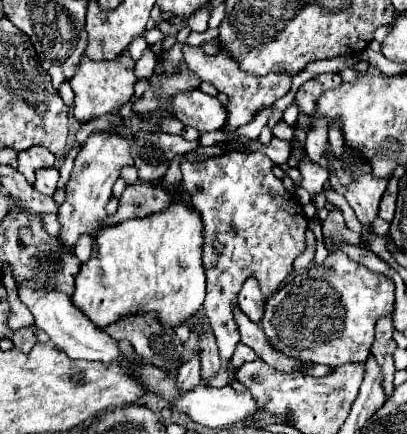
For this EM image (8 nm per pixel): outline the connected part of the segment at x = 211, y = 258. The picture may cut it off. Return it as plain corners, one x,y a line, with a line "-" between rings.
226,153
220,159
204,163
182,161
182,187
188,191
192,205
198,207
204,223
202,265
206,271
206,301
202,305
210,327
214,331
220,351
220,371
204,381
210,387
224,387
230,383
228,361
240,341
234,321
234,307
238,293
246,279
256,279
264,297
270,297
292,273
294,259
306,249
304,233
308,219
300,201
292,201
282,181
272,173
272,161
264,153
240,155

